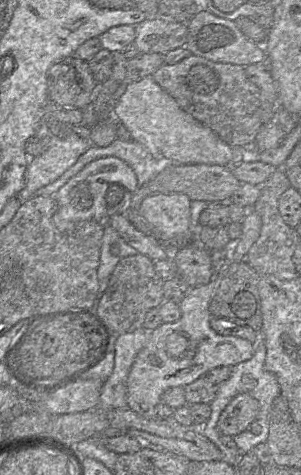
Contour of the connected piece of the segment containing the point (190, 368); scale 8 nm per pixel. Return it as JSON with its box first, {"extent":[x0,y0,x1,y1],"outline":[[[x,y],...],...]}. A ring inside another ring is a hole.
{"extent":[126,275,254,418],"outline":[[[217,275],[207,284],[190,288],[186,296],[179,303],[180,318],[173,323],[162,323],[156,329],[148,332],[147,342],[139,351],[129,371],[126,382],[127,407],[144,418],[159,418],[155,414],[155,407],[160,403],[162,394],[169,388],[185,387],[208,371],[221,367],[233,367],[247,361],[254,354],[253,344],[248,340],[235,336],[222,336],[214,332],[209,326],[211,314],[209,302],[218,285]]]}

